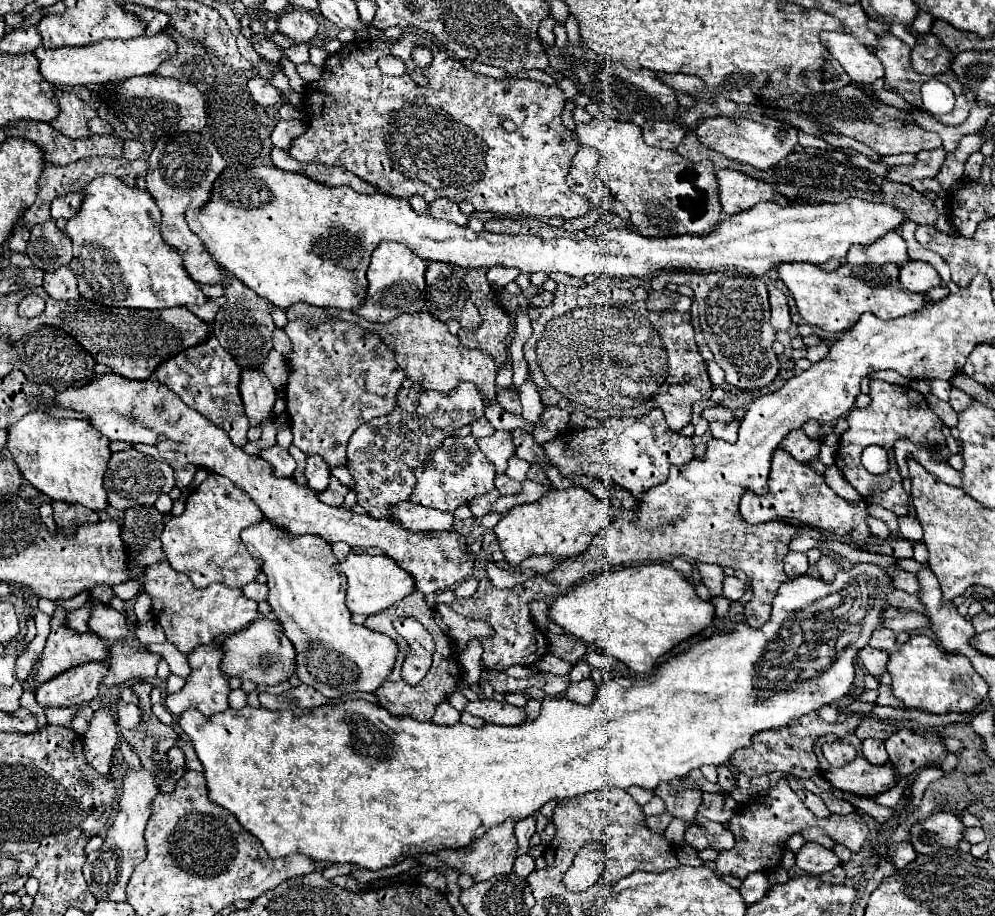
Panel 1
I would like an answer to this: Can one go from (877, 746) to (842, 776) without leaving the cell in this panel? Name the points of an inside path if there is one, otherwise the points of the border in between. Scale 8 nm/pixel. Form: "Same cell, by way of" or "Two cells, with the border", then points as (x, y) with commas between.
Two cells, with the border (862, 740), (862, 753), (864, 754), (864, 757), (866, 757), (867, 762), (871, 763), (871, 766), (886, 766), (886, 763), (889, 762)

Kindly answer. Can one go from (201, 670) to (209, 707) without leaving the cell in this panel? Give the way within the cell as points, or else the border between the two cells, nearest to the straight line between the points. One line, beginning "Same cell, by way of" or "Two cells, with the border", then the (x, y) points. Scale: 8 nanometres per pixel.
Same cell, by way of (201, 688)

